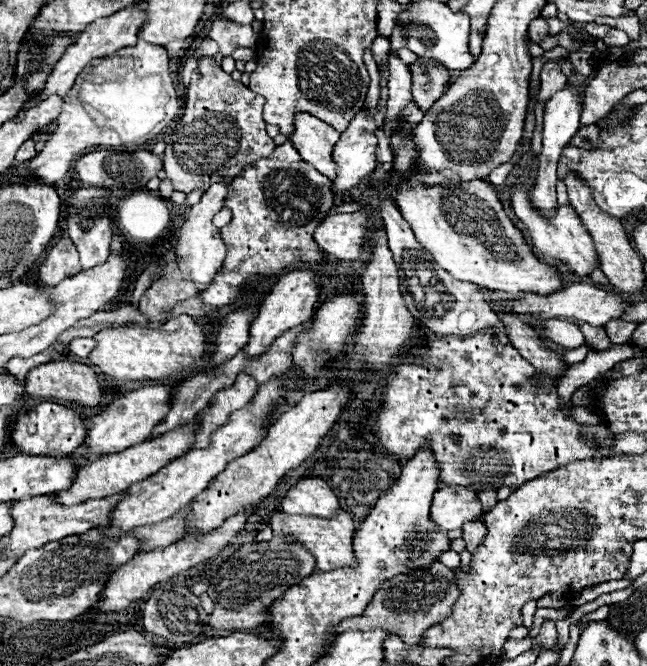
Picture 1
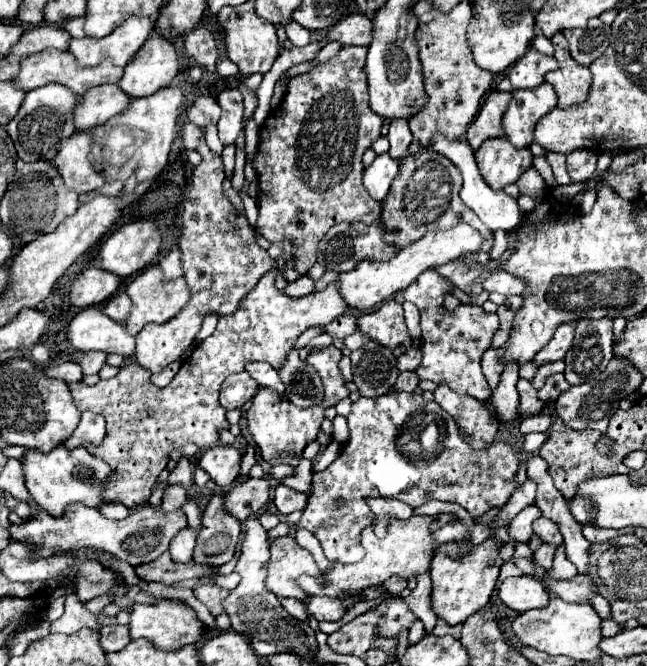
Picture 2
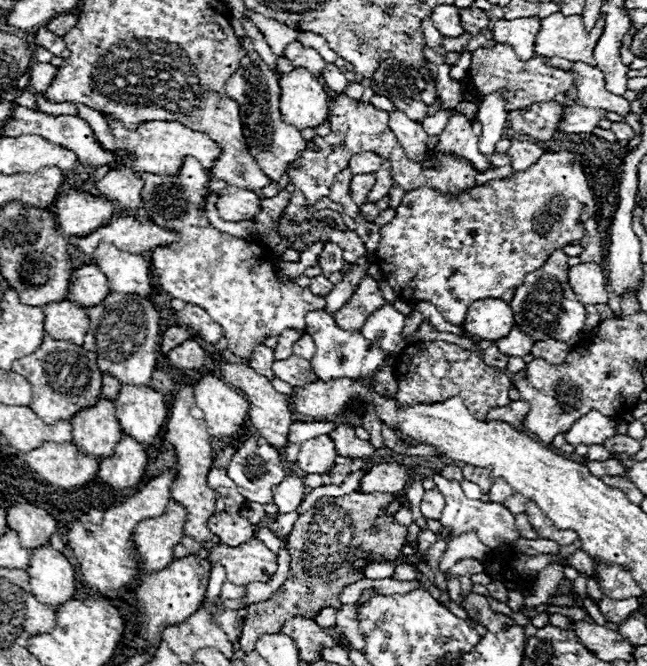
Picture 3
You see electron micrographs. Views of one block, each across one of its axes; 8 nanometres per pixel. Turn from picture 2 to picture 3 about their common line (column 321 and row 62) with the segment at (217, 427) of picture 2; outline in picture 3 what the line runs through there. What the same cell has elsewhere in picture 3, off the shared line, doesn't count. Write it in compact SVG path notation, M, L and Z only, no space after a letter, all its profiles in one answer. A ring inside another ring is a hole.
M292 42L286 48L286 58L292 62L292 66L306 68L314 76L320 76L324 72L324 68L326 68L326 62L322 60L322 56L314 48L306 48L300 42Z

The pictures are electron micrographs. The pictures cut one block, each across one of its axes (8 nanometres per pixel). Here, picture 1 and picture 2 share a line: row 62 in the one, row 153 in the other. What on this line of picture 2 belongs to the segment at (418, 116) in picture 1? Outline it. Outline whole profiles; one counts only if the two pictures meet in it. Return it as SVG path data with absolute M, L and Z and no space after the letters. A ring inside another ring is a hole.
M392 120L390 130L388 130L388 140L390 140L390 152L388 154L394 160L400 160L412 144L412 132L408 128L408 120Z

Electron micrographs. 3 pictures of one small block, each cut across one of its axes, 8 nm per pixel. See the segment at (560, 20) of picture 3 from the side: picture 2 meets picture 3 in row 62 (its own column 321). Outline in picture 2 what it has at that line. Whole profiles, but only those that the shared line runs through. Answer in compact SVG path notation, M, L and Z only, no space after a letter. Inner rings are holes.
M412 516L408 520L396 520L396 522L392 522L386 538L374 536L372 528L368 526L360 538L364 548L366 548L366 556L360 562L334 564L334 570L330 574L324 574L324 578L326 578L324 586L318 584L316 578L300 578L300 586L304 586L304 590L310 596L330 596L330 598L336 596L336 598L340 598L342 594L356 594L356 592L362 592L366 588L380 586L392 576L398 576L400 580L408 582L410 578L424 574L430 568L432 554L436 554L438 542L434 540L434 536L430 532L430 524L434 520L436 518L432 518L432 516Z

